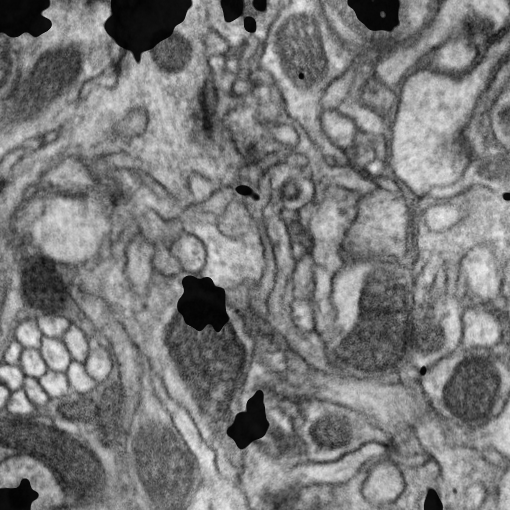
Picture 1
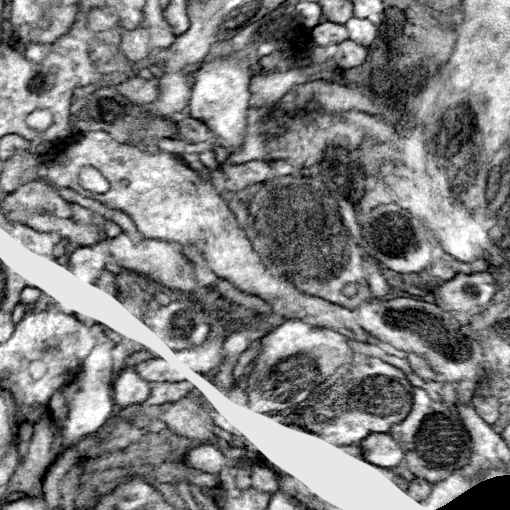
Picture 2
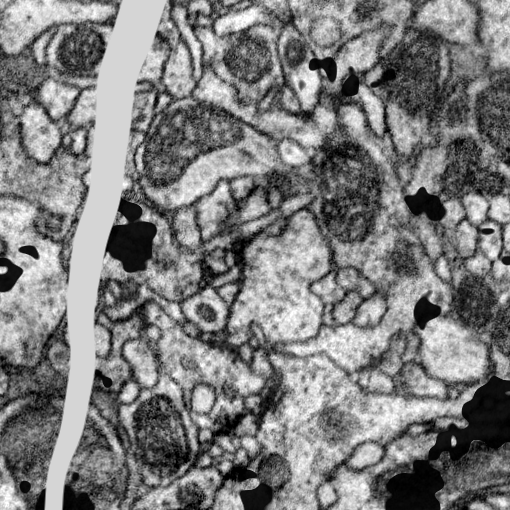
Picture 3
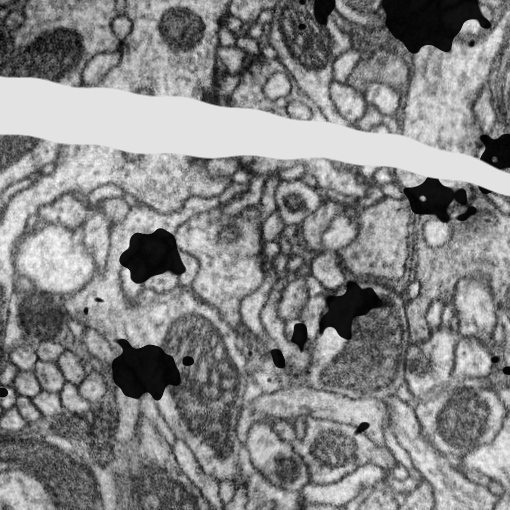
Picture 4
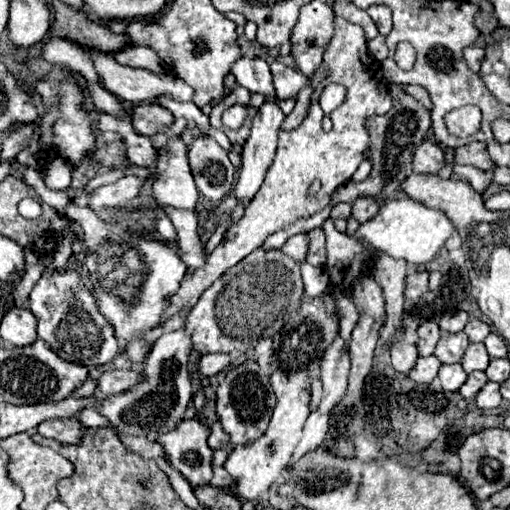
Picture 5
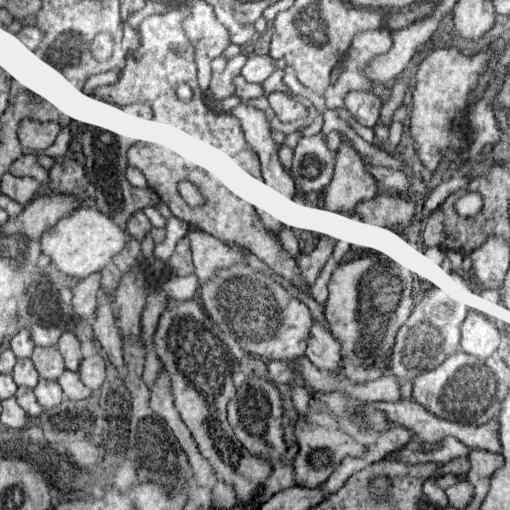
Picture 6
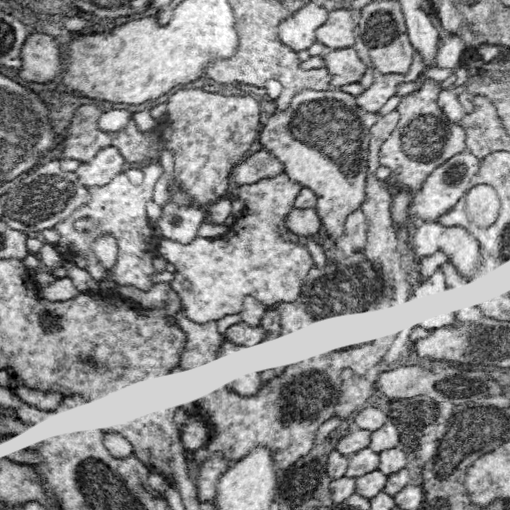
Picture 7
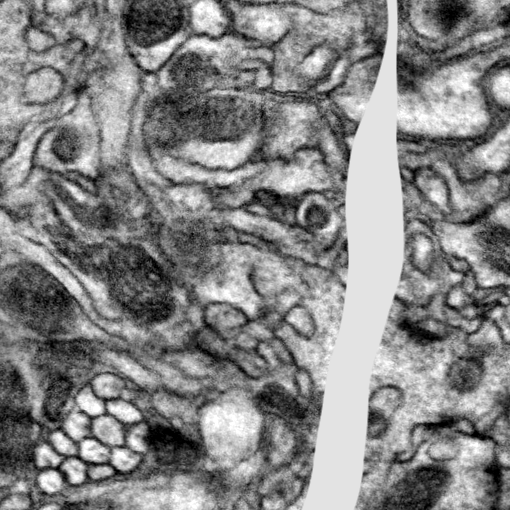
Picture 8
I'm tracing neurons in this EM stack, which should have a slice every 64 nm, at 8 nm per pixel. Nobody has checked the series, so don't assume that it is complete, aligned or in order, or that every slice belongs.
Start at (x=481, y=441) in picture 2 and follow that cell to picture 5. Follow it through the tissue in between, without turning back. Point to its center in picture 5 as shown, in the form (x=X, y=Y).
(x=12, y=419)

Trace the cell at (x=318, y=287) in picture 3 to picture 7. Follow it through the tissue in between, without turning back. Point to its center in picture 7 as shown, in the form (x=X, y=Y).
(x=253, y=311)

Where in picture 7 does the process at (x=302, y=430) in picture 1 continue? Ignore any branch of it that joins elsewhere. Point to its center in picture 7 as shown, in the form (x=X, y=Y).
(x=421, y=141)

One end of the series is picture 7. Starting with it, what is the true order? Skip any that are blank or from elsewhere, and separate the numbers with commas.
7, 3, 4, 1, 8, 6, 5, 2

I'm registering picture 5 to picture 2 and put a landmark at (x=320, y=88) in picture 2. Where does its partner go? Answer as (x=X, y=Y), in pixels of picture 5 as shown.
(x=377, y=324)

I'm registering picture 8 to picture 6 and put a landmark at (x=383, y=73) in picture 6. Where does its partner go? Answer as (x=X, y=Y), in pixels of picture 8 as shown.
(x=465, y=170)

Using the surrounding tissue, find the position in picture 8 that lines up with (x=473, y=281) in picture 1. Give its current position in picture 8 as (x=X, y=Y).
(x=248, y=32)

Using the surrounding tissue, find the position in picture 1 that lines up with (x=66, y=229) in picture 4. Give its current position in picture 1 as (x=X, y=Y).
(x=66, y=198)

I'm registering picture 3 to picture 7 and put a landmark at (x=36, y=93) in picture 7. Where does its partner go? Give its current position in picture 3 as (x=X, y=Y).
(x=18, y=388)

